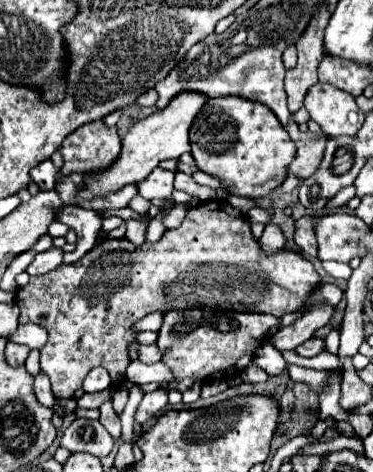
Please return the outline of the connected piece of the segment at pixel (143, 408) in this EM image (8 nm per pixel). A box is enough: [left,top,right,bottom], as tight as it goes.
[136,390,168,424]

